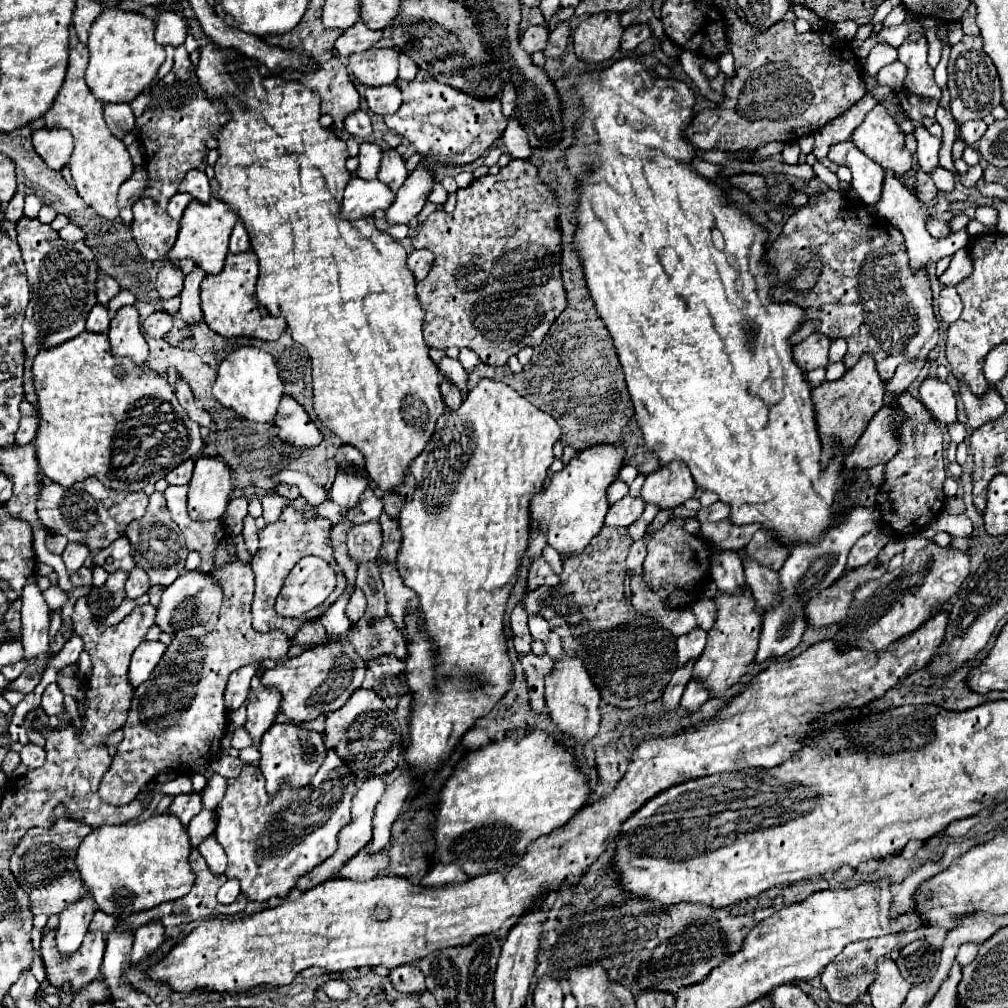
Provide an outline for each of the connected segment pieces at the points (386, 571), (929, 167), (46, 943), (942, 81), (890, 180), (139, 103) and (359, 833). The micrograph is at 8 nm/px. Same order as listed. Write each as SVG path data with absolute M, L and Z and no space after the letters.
M382 563L382 581L386 587L386 599L388 599L388 615L394 619L398 629L404 631L404 617L408 607L416 607L416 595L410 593L410 589L400 581L396 565Z
M898 103L898 109L902 111L902 115L908 117L908 121L912 121L912 125L916 127L914 129L914 137L918 141L918 165L920 169L926 173L926 175L932 175L932 171L938 167L938 149L940 149L940 139L938 137L932 137L924 125L920 125L918 121L914 121Z
M44 927L42 929L42 959L44 959L44 967L46 967L46 977L48 977L48 981L54 985L54 987L62 987L62 985L70 985L70 995L62 995L62 1003L64 1005L68 1005L68 1003L72 1003L72 995L78 991L78 989L82 989L82 987L86 987L86 985L90 985L96 977L100 975L100 965L102 965L102 955L104 955L104 949L106 949L106 935L104 933L86 933L86 937L84 937L84 941L82 941L82 945L80 945L80 949L76 951L76 953L72 953L72 955L62 955L62 953L58 953L58 949L56 949L55 939L55 928Z
M946 45L946 47L942 49L942 61L940 61L940 65L937 65L936 69L934 69L934 77L936 77L936 83L938 83L940 87L946 87L946 79L948 79L948 75L946 75L948 55L950 55L950 45Z
M886 173L884 177L884 185L882 185L882 197L876 203L876 211L878 215L882 215L884 219L888 219L896 229L900 229L904 233L906 239L906 249L908 249L908 257L910 257L910 265L914 269L922 269L928 267L930 263L936 263L938 259L946 257L946 255L954 255L960 247L968 245L968 233L966 229L956 231L952 235L948 235L946 239L934 239L928 231L926 231L926 207L924 203L912 195L908 189L904 189L902 181L896 179L892 173Z
M142 93L142 95L138 95L138 97L130 103L130 107L132 107L134 115L140 117L140 115L144 113L144 109L148 107L148 103L150 103L150 95L148 95L148 93Z
M370 777L370 779L362 781L358 793L356 793L354 799L352 799L352 819L350 819L350 823L340 831L336 853L334 853L332 857L328 857L328 861L320 863L312 873L304 875L304 877L298 881L296 889L308 891L308 889L312 889L312 887L316 887L316 885L320 885L320 883L324 883L324 881L336 877L336 873L338 873L360 849L364 849L364 847L370 843L370 839L372 839L372 817L374 817L374 807L376 807L376 803L380 801L384 789L386 789L386 787L384 787L384 783L382 783L380 777Z

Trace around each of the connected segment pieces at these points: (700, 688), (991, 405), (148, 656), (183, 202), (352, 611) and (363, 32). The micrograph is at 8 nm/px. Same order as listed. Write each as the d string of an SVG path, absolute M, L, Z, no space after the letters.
M692 679L692 681L688 683L684 695L682 695L680 705L682 705L684 709L688 709L688 711L696 711L708 697L710 697L708 689L706 689L698 679Z
M964 381L958 383L958 391L960 391L960 397L966 405L968 423L972 429L982 427L990 417L1000 417L1000 413L1004 413L1004 409L1006 409L1004 399L998 397L994 391L992 393L988 391L986 397L972 397L970 387Z
M142 641L134 655L132 655L132 663L128 669L128 681L132 683L132 687L136 689L142 681L148 679L148 675L152 673L152 669L158 665L158 661L162 659L166 651L166 645L160 641Z
M176 193L172 199L170 199L170 203L168 203L168 215L172 217L172 219L176 219L176 221L180 221L180 217L182 217L182 213L184 213L184 209L186 209L186 205L192 201L192 197L188 197L186 193Z
M356 589L346 605L346 617L354 624L364 615L364 611L366 611L366 597L360 589Z
M358 19L350 29L344 31L344 35L336 41L336 51L340 57L350 57L352 53L360 53L370 49L374 43L378 43L384 37L384 31L372 31L364 25L362 19Z

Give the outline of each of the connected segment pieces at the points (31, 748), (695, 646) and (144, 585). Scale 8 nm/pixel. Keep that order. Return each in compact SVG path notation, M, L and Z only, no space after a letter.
M30 743L20 751L20 757L28 769L36 769L36 767L42 767L42 763L46 759L46 751L44 751L44 747Z
M696 625L690 633L680 635L676 641L678 641L678 663L684 665L688 659L702 653L706 645L706 631Z
M134 567L134 569L130 571L128 581L126 581L126 597L128 597L128 599L136 599L136 597L144 595L148 589L150 589L148 575L144 573L144 569Z

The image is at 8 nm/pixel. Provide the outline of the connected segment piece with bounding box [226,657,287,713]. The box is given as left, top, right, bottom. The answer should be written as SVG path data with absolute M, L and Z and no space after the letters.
M286 657L279 660L264 659L260 663L252 663L248 667L242 667L238 671L234 671L230 675L230 681L228 681L228 687L226 687L226 707L228 707L228 711L232 713L244 703L244 699L248 695L248 689L250 689L250 679L260 671L260 667L262 669L272 669L280 663L284 663L286 659Z

